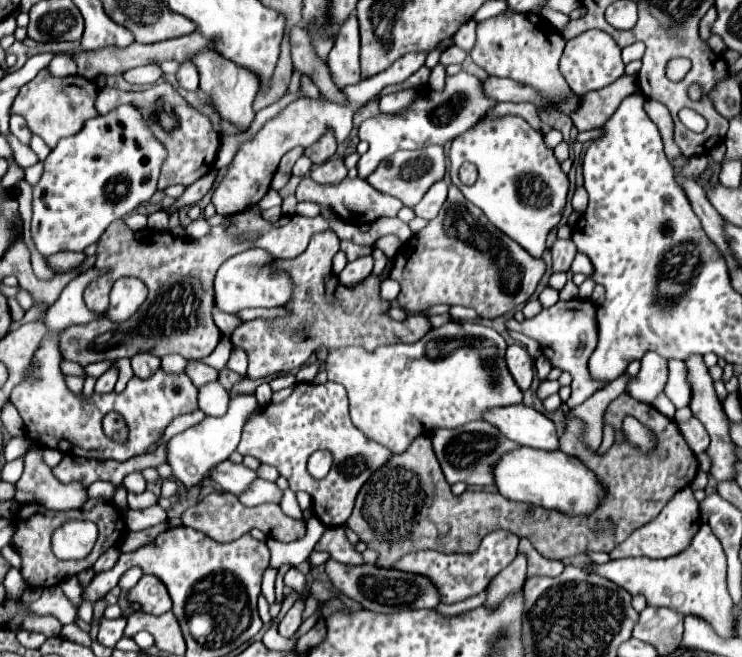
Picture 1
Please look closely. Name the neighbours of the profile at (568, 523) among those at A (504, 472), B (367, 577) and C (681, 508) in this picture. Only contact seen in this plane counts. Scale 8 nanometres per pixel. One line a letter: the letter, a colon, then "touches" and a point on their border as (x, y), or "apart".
A: touches (557, 509)
B: touches (383, 567)
C: touches (651, 519)

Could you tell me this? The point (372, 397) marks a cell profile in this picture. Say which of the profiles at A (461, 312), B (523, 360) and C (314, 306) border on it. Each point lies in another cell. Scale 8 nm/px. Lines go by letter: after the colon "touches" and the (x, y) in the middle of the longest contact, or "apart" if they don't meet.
A: touches (466, 320)
B: touches (510, 371)
C: touches (381, 345)

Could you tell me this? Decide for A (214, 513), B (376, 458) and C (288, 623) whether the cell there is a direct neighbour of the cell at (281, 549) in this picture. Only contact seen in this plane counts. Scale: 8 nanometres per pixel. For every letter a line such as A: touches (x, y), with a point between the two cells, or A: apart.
A: touches (293, 539)
B: touches (319, 521)
C: apart

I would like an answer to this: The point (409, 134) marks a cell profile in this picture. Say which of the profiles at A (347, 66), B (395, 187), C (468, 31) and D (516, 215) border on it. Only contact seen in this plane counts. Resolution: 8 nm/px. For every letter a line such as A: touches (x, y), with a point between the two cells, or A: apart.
A: apart
B: touches (401, 150)
C: apart
D: touches (468, 129)

